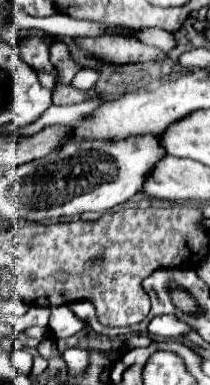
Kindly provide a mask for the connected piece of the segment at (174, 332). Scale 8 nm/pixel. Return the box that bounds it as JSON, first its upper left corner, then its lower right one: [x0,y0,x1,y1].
[149,315,193,339]

